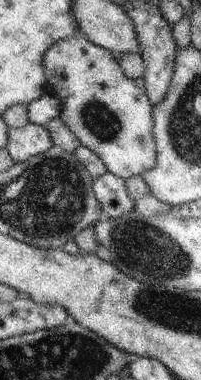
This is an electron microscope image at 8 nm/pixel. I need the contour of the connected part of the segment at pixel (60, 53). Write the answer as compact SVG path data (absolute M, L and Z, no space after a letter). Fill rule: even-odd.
M77 34L58 40L48 49L43 57L43 72L48 91L62 102L59 118L82 145L104 162L107 171L128 179L155 166L154 105L146 89L138 87L110 53Z

